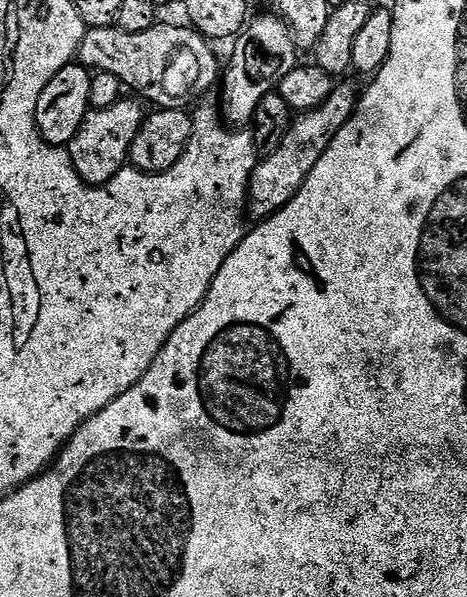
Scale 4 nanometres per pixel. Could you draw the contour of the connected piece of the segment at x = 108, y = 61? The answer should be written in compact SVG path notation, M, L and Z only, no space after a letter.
M158 24L147 28L147 32L123 32L116 25L86 29L76 61L90 71L102 70L119 76L122 87L130 86L134 95L142 94L137 96L146 103L154 102L154 107L184 110L194 105L193 98L204 99L223 74L222 63L217 63L217 54L209 47L210 39L185 26Z

